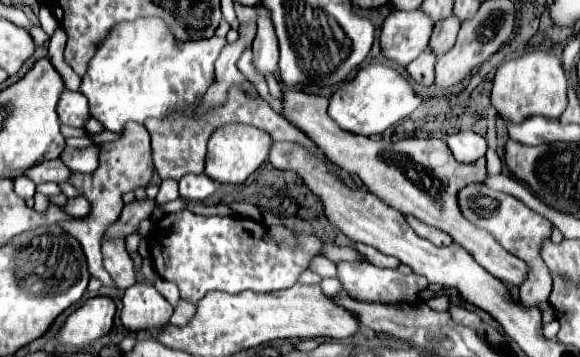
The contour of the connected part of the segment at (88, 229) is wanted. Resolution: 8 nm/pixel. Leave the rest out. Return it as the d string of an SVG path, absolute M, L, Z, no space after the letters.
M126 124L126 130L122 132L122 138L112 142L112 144L104 144L100 150L100 166L96 172L92 174L72 174L70 184L74 184L92 204L92 212L86 216L86 220L76 220L76 222L60 222L60 226L64 226L66 232L70 232L74 238L80 240L86 260L88 260L88 270L94 278L98 278L104 286L108 288L116 288L114 280L110 278L110 274L106 272L104 264L102 264L102 254L100 254L100 238L104 234L104 230L114 224L120 218L122 212L122 194L130 192L138 186L146 186L152 178L152 156L150 156L150 136L148 130L142 124Z

